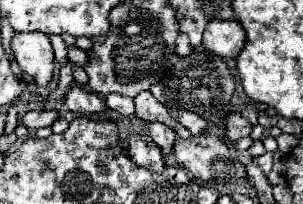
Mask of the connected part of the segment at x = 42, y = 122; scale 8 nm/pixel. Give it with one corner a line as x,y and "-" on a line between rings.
34,109
30,113
24,115
22,119
22,125
26,125
28,129
38,129
38,127
50,127
56,119
60,117
60,113
56,109

